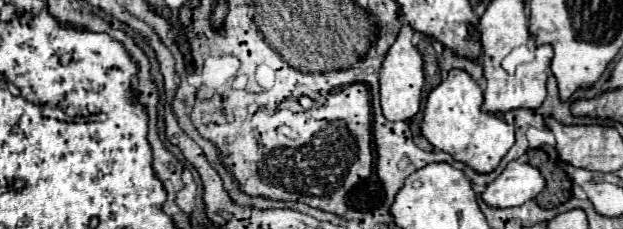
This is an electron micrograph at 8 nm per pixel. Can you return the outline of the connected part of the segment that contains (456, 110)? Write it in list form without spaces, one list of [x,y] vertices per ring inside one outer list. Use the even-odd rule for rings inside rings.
[[[452,69],[448,79],[430,91],[422,119],[422,135],[440,151],[472,167],[476,173],[492,173],[508,149],[514,145],[514,129],[502,117],[482,111],[482,91],[478,83],[460,69]]]

